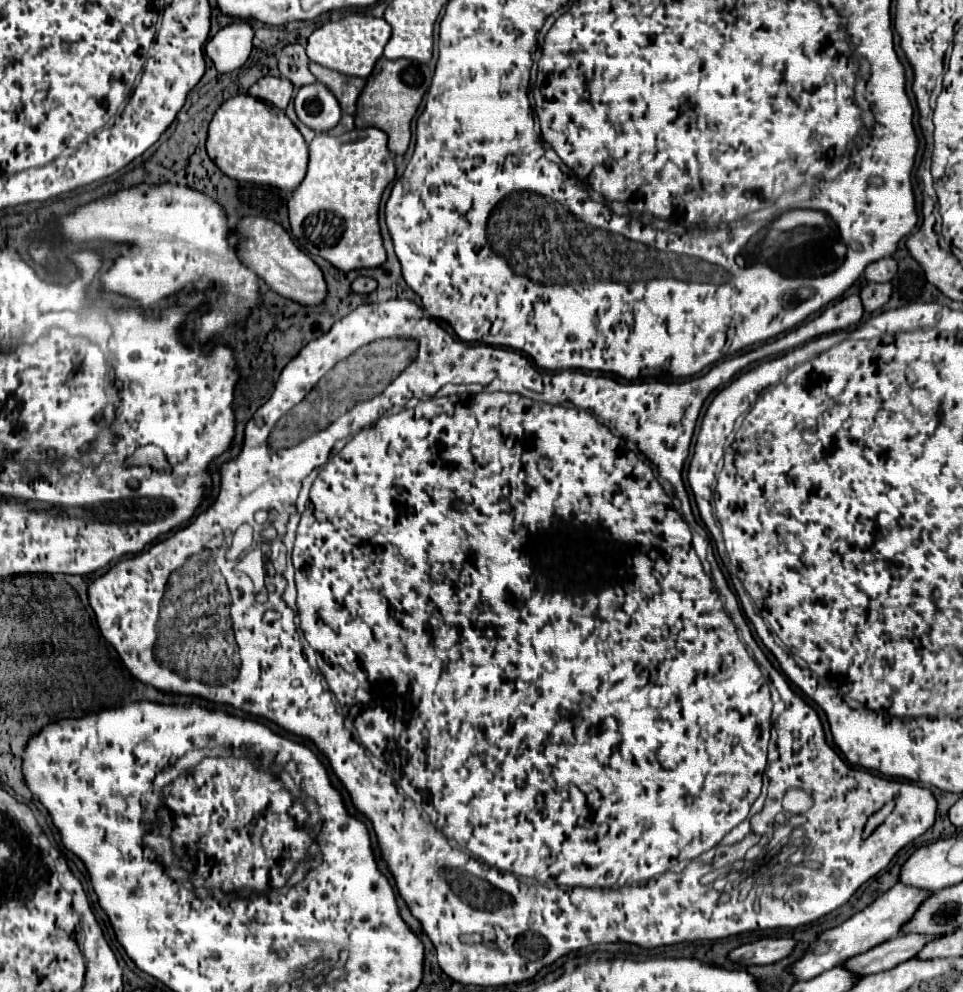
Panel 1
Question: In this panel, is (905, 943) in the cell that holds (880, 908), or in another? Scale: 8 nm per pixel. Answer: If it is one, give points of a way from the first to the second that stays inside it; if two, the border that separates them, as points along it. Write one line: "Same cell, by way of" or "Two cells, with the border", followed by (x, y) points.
Two cells, with the border (845, 962), (858, 954), (864, 954), (864, 952), (871, 950), (874, 946), (878, 946), (878, 944), (883, 944), (888, 940), (897, 938), (904, 932)

